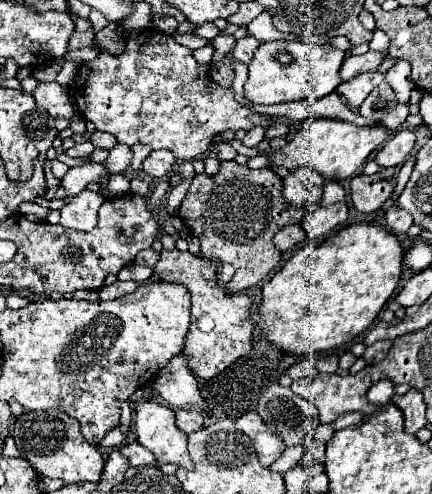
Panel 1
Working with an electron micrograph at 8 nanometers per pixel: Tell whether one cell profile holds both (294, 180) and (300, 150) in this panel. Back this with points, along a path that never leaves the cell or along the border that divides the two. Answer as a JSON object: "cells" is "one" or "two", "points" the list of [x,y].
{"cells":"two","points":[[283,171],[294,171],[298,170],[299,167],[312,166],[326,180]]}

